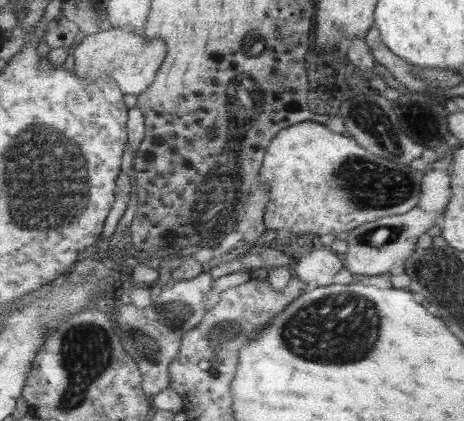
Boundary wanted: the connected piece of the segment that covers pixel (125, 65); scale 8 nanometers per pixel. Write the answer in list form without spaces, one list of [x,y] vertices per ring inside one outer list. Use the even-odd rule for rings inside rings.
[[[114,27],[113,30],[90,34],[81,44],[75,46],[73,51],[75,72],[78,76],[97,80],[111,75],[126,94],[139,97],[149,91],[157,79],[157,74],[169,55],[169,44],[164,39],[148,39],[145,33]]]

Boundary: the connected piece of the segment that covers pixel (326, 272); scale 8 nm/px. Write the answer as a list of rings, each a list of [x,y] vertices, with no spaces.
[[[312,250],[308,255],[297,255],[291,268],[304,282],[316,282],[316,286],[328,286],[333,283],[334,275],[342,270],[343,256],[330,250]]]

